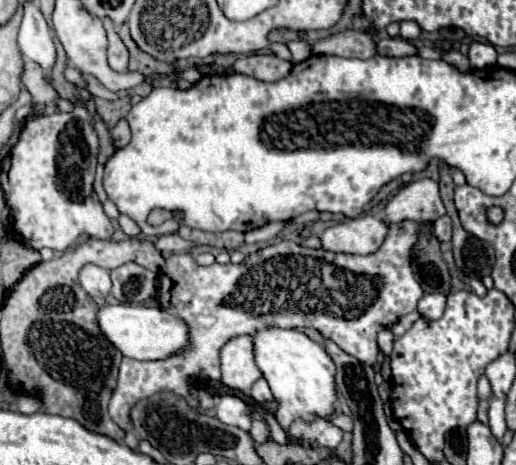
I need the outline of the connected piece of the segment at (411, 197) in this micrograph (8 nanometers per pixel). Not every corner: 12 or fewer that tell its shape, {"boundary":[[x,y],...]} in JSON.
{"boundary":[[418,179],[386,205],[386,221],[432,223],[444,205],[438,183]]}

